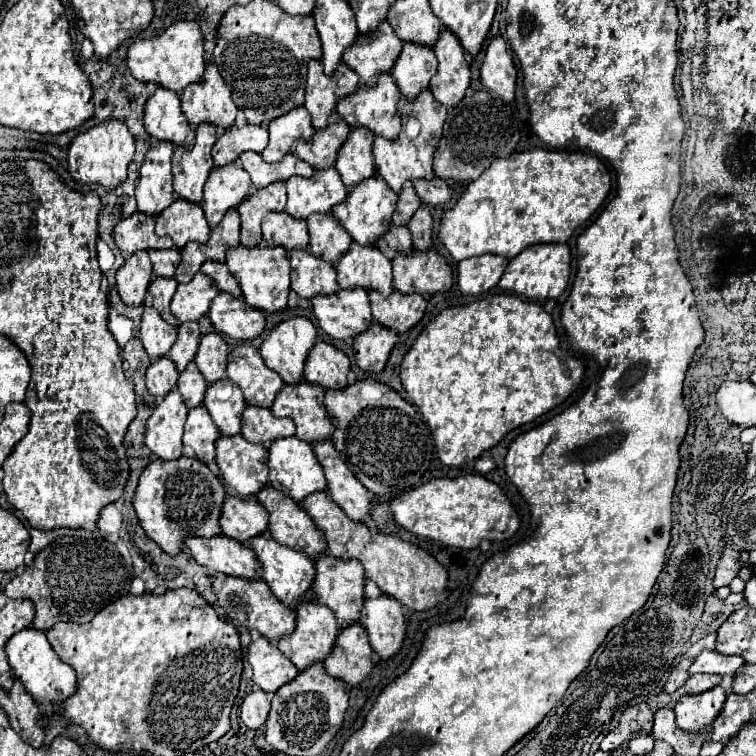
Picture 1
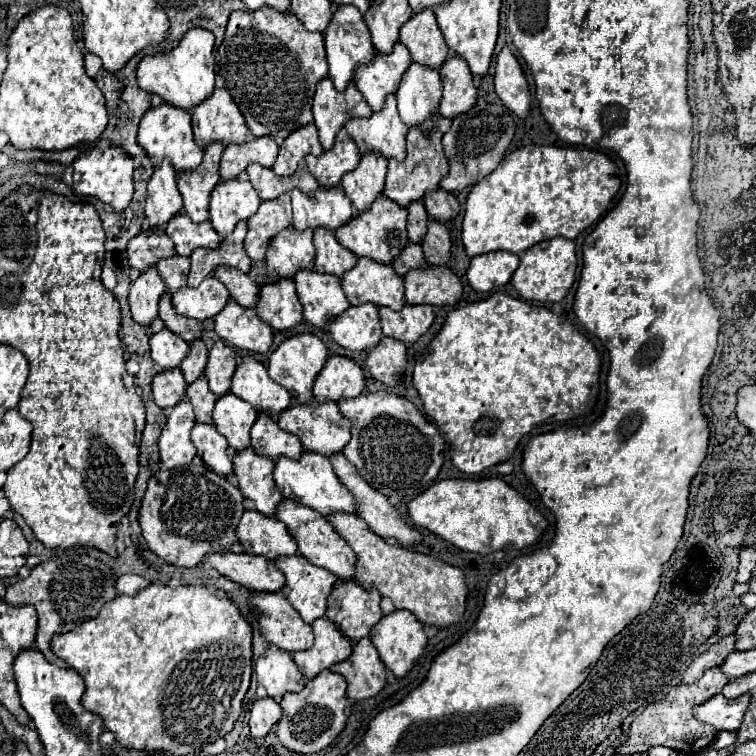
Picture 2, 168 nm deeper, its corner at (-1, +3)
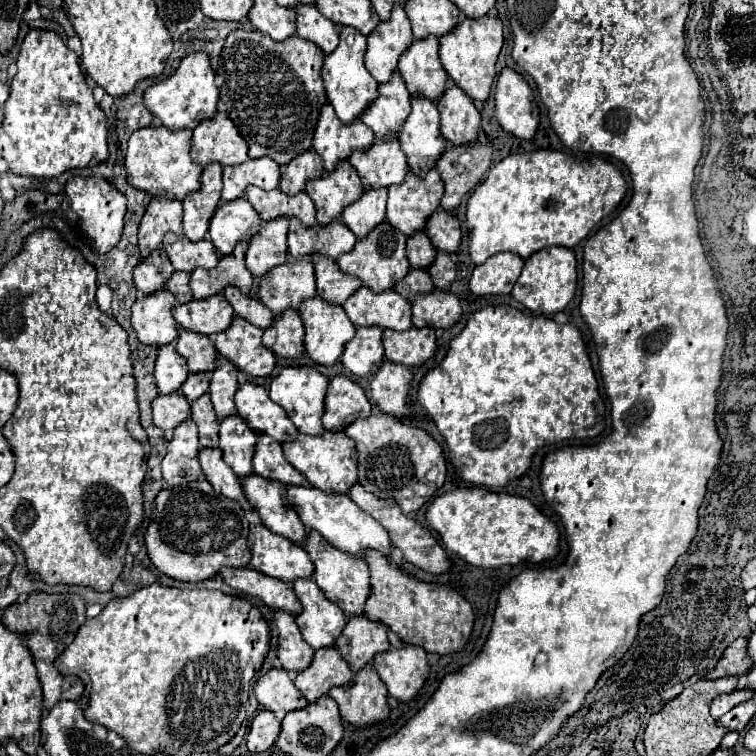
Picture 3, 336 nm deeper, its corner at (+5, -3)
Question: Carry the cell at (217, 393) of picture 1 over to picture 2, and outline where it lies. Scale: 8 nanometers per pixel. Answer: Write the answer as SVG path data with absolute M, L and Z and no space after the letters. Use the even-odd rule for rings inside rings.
M232 392L220 396L212 412L212 420L218 432L224 434L224 438L234 450L250 446L250 428L256 418L258 412L246 400L236 398L236 394Z

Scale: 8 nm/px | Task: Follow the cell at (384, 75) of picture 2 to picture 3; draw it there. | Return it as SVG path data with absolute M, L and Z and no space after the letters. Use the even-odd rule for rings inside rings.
M396 72L388 84L380 84L378 92L380 96L362 114L362 122L374 132L378 140L398 138L398 130L410 114L410 94L400 72Z

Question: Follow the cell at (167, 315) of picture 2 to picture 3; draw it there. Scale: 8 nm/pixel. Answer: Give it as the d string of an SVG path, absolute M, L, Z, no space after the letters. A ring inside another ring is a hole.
M180 330L176 350L186 358L190 372L212 372L216 362L216 348L208 336Z

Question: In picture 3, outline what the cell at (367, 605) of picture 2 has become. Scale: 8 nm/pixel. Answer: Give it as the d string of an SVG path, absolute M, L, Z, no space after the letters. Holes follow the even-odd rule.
M366 616L350 618L342 636L336 640L336 650L350 664L352 672L362 670L374 660L374 654L390 648L386 628L380 622L370 622Z

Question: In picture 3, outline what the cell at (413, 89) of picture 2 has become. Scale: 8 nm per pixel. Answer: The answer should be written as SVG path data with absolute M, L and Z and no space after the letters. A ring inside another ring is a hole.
M412 98L412 112L400 130L398 142L414 174L426 176L434 168L440 154L448 148L446 138L440 134L440 114L434 102Z

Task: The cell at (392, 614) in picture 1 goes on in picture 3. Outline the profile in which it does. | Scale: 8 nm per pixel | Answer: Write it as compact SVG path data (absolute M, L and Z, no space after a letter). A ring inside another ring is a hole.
M400 644L374 658L374 668L386 684L392 698L410 702L422 690L430 674L426 650L412 644Z

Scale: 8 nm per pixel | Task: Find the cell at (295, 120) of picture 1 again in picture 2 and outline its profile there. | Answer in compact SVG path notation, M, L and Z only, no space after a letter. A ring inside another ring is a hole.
M306 124L304 128L296 128L294 132L288 134L288 138L280 146L280 156L272 166L274 174L290 176L298 168L298 164L304 162L306 154L314 154L314 156L322 154L322 146L314 124Z

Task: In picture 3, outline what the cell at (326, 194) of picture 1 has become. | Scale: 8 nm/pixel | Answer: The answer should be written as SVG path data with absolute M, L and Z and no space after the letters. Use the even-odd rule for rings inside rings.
M290 218L288 232L288 252L294 258L308 254L322 254L332 260L338 260L340 254L346 254L354 248L356 236L340 220L330 222L328 226L306 228L296 218Z

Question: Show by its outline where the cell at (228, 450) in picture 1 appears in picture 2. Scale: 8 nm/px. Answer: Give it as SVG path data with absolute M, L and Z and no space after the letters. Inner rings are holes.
M252 446L234 452L232 456L234 474L238 476L238 488L244 498L254 502L254 508L266 516L272 516L278 502L282 500L282 494L278 492L272 470L274 460L268 460L268 456L260 456L252 452Z

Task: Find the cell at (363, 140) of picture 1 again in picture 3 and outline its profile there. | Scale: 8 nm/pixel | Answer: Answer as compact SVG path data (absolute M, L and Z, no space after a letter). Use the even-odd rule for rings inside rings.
M366 190L354 206L346 206L342 212L342 222L354 232L358 240L362 240L374 226L386 220L386 190Z

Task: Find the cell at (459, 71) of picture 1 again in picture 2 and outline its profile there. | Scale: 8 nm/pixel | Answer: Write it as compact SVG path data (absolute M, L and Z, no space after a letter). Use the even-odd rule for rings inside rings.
M452 54L438 68L438 72L444 84L444 94L440 100L440 114L446 118L454 118L460 112L468 112L468 108L472 108L478 98L478 90L474 86L468 64L464 64L464 58Z

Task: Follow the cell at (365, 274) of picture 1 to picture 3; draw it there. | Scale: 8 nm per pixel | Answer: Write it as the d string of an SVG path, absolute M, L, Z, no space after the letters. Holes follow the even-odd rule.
M362 286L348 298L344 310L354 326L378 326L382 330L398 332L412 328L412 304L394 290L374 294Z

